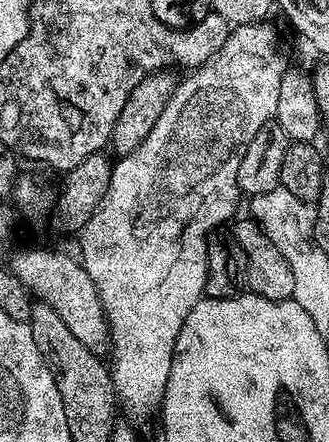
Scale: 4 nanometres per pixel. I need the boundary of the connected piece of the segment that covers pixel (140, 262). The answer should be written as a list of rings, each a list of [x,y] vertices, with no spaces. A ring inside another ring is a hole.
[[[270,22],[261,24],[239,24],[231,31],[228,42],[220,51],[201,68],[191,71],[186,81],[175,87],[170,100],[164,106],[164,114],[152,126],[152,134],[140,142],[140,146],[132,154],[121,157],[113,165],[114,173],[108,186],[108,194],[104,194],[104,202],[88,218],[88,222],[82,227],[80,239],[82,239],[82,253],[80,259],[82,265],[88,270],[88,278],[96,282],[96,290],[102,296],[102,305],[106,310],[106,320],[110,323],[110,342],[112,345],[112,375],[114,377],[114,391],[119,405],[126,407],[126,412],[135,421],[142,420],[145,416],[154,413],[161,407],[164,398],[164,390],[168,386],[168,374],[172,370],[172,358],[176,338],[180,334],[180,326],[184,326],[184,318],[192,314],[192,306],[204,298],[206,291],[206,271],[208,270],[208,250],[212,237],[219,231],[218,228],[226,219],[229,221],[235,215],[238,208],[240,193],[238,191],[238,171],[240,170],[240,158],[244,158],[244,150],[248,150],[250,143],[256,138],[256,134],[263,126],[274,120],[276,114],[276,102],[280,98],[280,78],[288,70],[286,56],[278,45],[278,32],[270,25]]]

